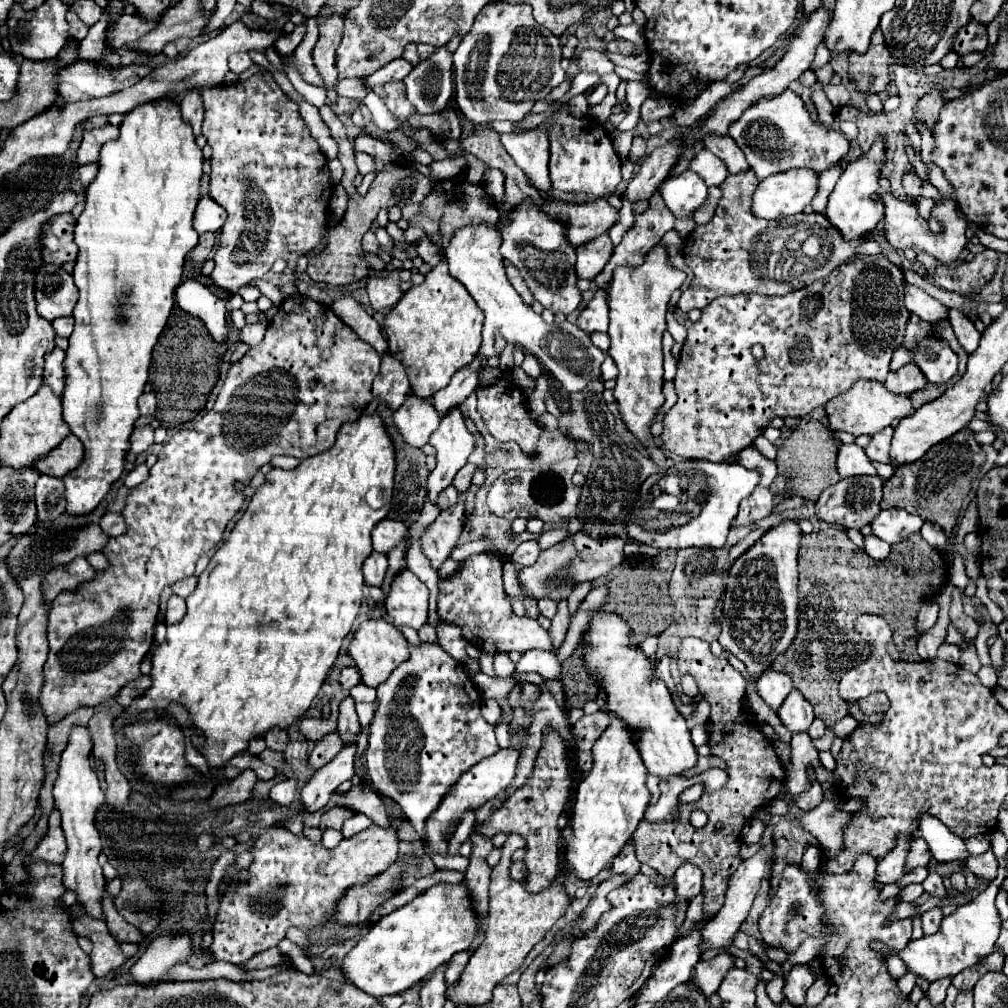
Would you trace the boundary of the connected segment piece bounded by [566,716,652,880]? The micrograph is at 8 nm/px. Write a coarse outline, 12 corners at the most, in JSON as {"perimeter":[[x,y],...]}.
{"perimeter":[[618,716],[592,748],[566,862],[594,878],[652,798],[636,730]]}

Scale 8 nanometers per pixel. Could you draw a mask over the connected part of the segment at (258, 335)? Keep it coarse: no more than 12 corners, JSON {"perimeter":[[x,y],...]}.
{"perimeter":[[248,324],[240,330],[240,340],[254,348],[262,342],[266,326]]}

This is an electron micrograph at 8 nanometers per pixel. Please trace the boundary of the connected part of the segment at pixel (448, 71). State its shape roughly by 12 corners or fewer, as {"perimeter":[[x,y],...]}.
{"perimeter":[[436,48],[404,78],[418,114],[454,94],[452,52]]}

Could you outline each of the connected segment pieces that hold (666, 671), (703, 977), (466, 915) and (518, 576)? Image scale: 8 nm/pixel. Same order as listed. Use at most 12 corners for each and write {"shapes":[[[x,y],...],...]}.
{"shapes":[[[672,656],[654,662],[654,678],[664,680],[668,690],[676,692],[670,664]],[[720,952],[712,960],[700,960],[694,984],[710,996],[718,990],[736,958]],[[440,882],[382,916],[342,970],[400,994],[482,928],[466,884]],[[574,532],[532,566],[506,560],[506,598],[526,616],[530,598],[562,600],[624,560],[628,538]]]}

